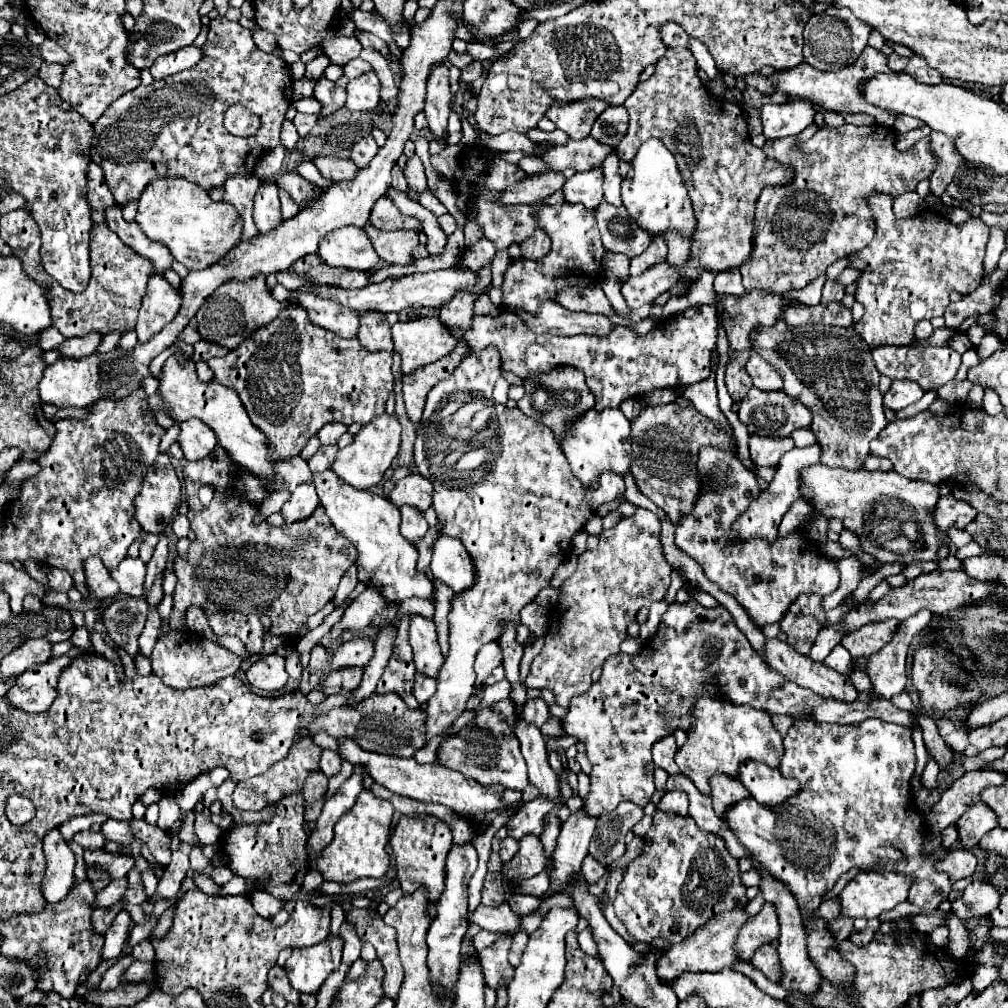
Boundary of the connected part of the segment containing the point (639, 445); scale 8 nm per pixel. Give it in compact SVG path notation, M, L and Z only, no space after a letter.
M677 397L673 403L645 407L639 417L631 421L633 431L633 455L631 473L637 487L647 495L659 509L663 509L673 523L679 521L683 513L691 511L693 501L699 495L697 481L697 453L703 445L713 445L721 449L731 449L729 433L721 431L711 419L703 417L689 399Z

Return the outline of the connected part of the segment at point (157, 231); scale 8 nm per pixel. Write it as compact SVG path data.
M157 177L141 193L135 221L149 239L167 245L171 255L191 269L205 269L217 263L241 241L241 217L225 201L213 201L205 189L181 177Z

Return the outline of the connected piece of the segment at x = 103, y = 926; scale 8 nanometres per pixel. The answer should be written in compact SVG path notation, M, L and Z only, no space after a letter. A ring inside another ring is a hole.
M123 903L113 905L108 908L96 909L95 911L93 911L93 915L91 916L91 923L93 923L93 929L95 929L97 933L105 934L119 911L123 909Z

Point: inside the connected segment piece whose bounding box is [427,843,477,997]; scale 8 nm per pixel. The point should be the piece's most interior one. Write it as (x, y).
(444, 937)

